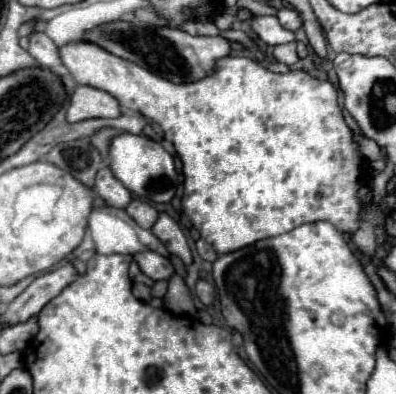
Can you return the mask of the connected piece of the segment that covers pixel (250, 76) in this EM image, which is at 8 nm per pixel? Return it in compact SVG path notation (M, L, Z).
M73 41L59 47L59 55L79 85L115 95L123 107L143 113L163 129L167 141L175 145L183 161L183 211L201 233L201 239L211 243L217 253L237 251L239 247L287 233L311 221L329 221L341 233L353 233L357 229L361 207L357 189L363 159L353 143L351 129L343 121L337 91L329 81L313 79L305 71L279 75L253 59L227 57L215 63L215 75L199 83L173 85L143 67L135 67L127 59L103 51L95 43Z

